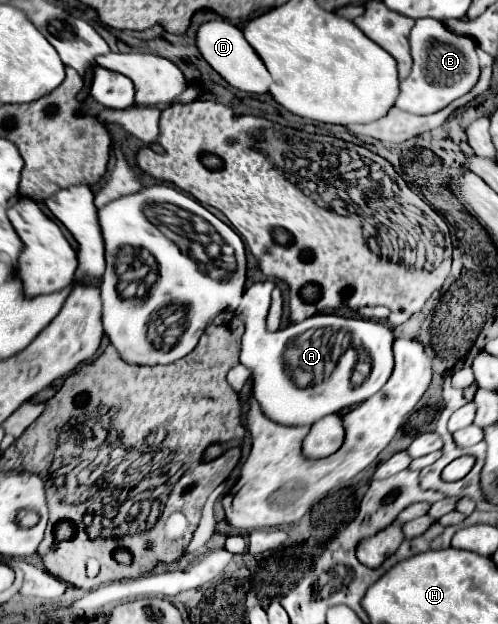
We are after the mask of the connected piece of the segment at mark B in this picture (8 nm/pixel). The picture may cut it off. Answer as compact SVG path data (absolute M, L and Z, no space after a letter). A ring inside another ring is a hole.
M417 19L415 27L411 29L409 43L413 55L413 71L399 83L399 97L395 101L399 109L415 115L437 113L453 99L469 93L477 83L479 63L475 55L475 43L469 37L451 33L437 19Z

